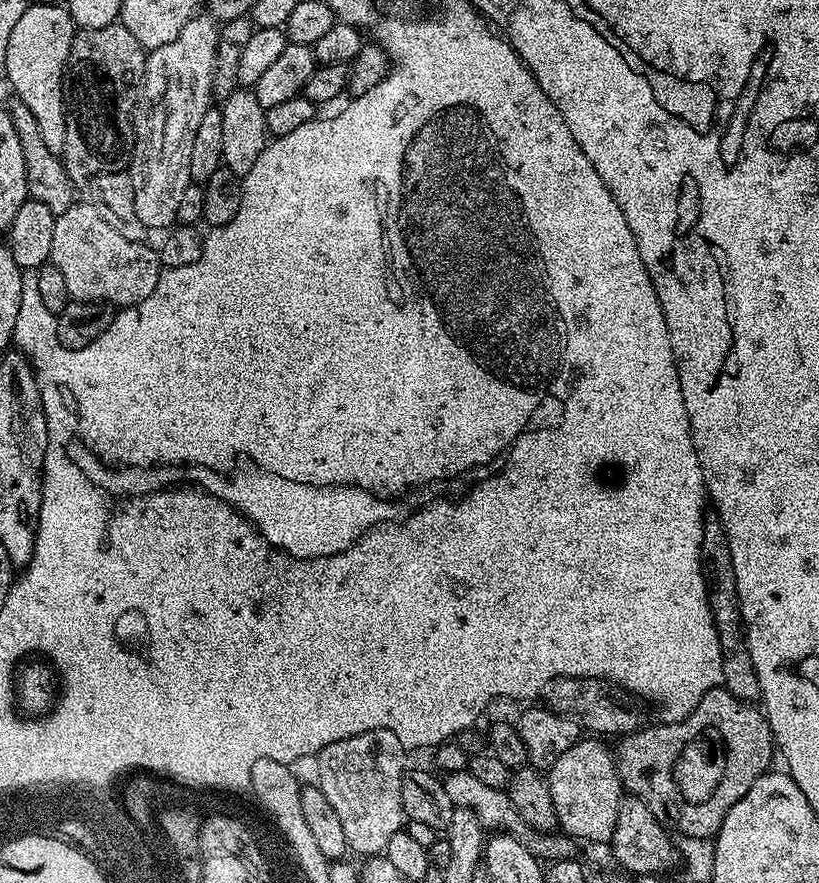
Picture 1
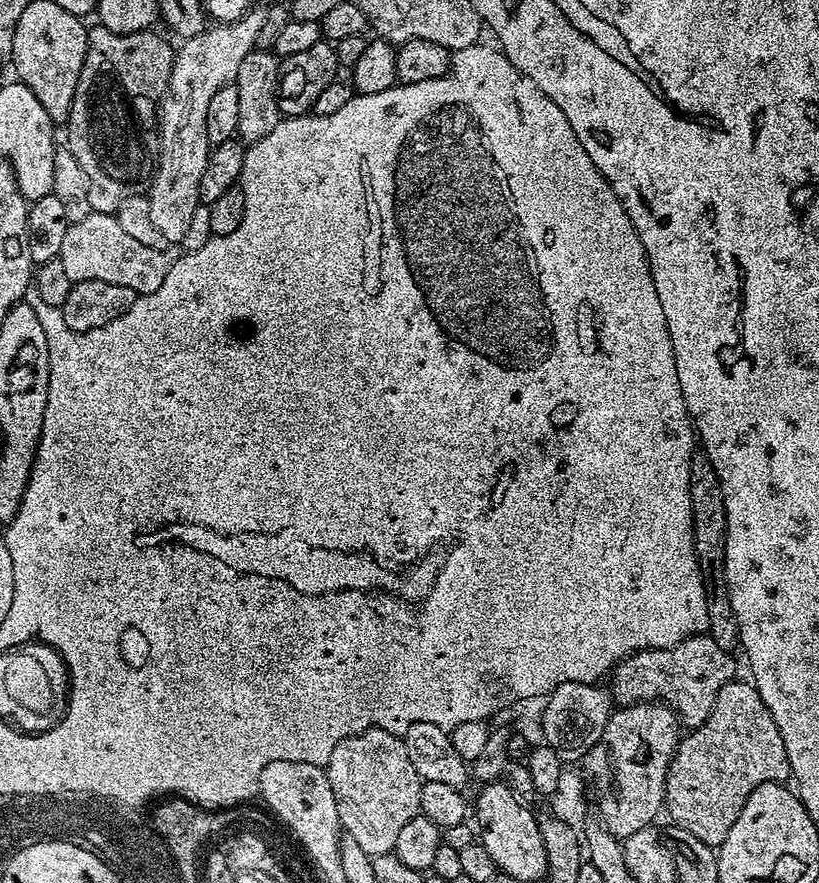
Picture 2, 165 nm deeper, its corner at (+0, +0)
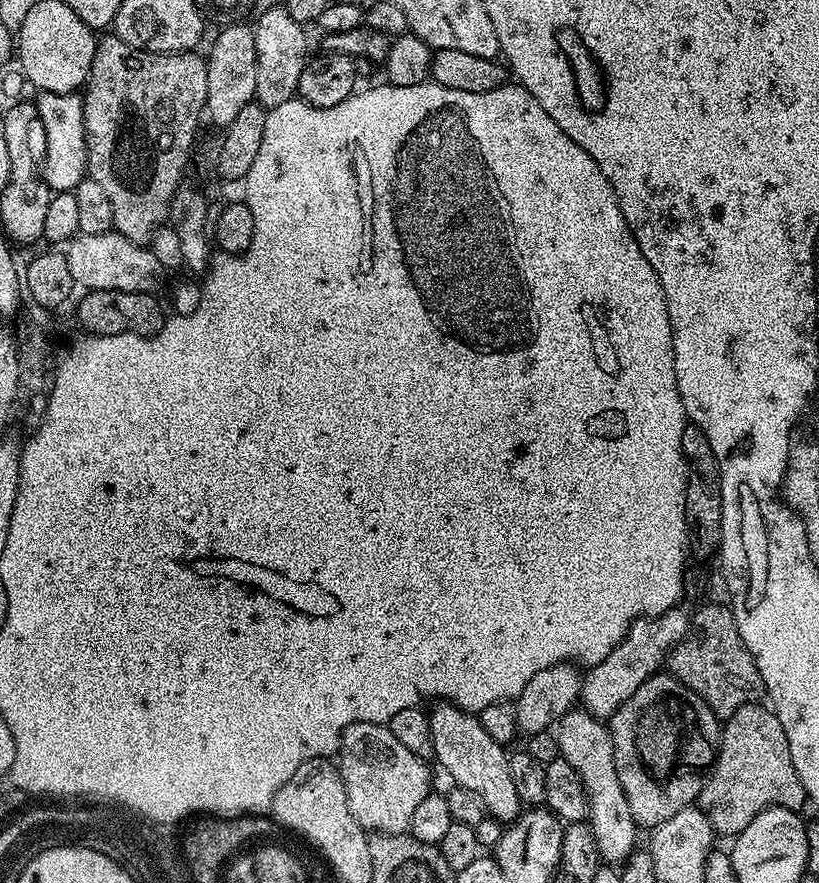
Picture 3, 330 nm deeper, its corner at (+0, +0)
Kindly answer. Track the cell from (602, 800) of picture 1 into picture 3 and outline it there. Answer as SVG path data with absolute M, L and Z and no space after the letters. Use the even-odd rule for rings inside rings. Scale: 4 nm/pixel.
M670 674L651 676L649 680L642 682L642 686L638 686L638 690L634 690L634 694L630 694L630 698L626 698L626 702L622 702L622 706L618 706L618 710L610 717L610 731L614 746L614 762L618 766L618 782L622 782L622 790L626 790L626 802L630 802L630 814L634 814L637 825L641 829L656 828L662 822L668 821L669 818L674 818L674 814L678 814L678 810L693 807L699 801L704 781L711 772L713 764L716 763L716 750L720 746L722 721L716 717L714 710L710 710L710 706L706 706L703 698L694 694L694 690L690 690L683 682L675 680Z

